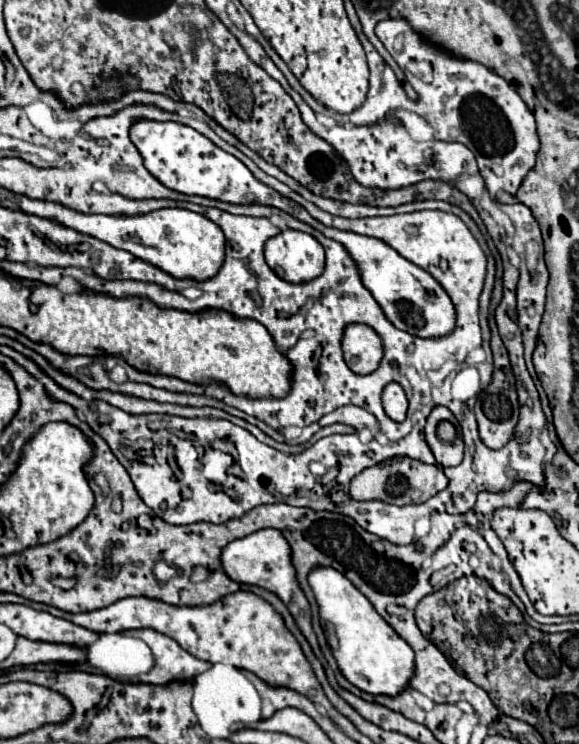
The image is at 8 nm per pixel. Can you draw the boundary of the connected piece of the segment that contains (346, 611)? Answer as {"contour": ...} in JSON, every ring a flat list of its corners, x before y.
{"contour":[[314,568,308,576,320,606,320,620,326,626,326,636,334,644,334,658,344,678,368,694,398,696,414,676,414,650,402,640,394,628,376,612,368,598,338,570]]}

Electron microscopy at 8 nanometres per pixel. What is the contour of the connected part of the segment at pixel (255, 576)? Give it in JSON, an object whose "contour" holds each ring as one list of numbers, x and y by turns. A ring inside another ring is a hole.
{"contour":[[266,528,266,530,258,530,246,538,234,540,230,542,224,550,222,550,222,566,224,572,234,580,234,582,242,582,242,584,254,584,260,588,266,588,270,592,274,592,292,612,298,628,302,630,302,634,306,634,310,638,310,642,316,648,316,654,320,654,318,644,314,642,314,630,312,630,312,612,310,612,310,604,298,584,296,578,296,570,292,564,292,550,288,540,282,536,280,530,274,528]]}

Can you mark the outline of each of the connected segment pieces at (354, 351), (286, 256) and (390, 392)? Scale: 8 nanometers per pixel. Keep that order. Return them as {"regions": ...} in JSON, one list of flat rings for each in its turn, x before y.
{"regions":[[[350,324,342,336,342,350,348,368,356,374,372,374,382,362,382,340,366,324]],[[284,230,264,246,268,266,286,282,302,284,318,278,324,270,324,248,310,234]],[[392,382,384,388,382,392,382,404,384,404,384,412,394,420,394,422,402,422,406,418,406,410,408,410,408,400,406,394,402,390,400,384]]]}

